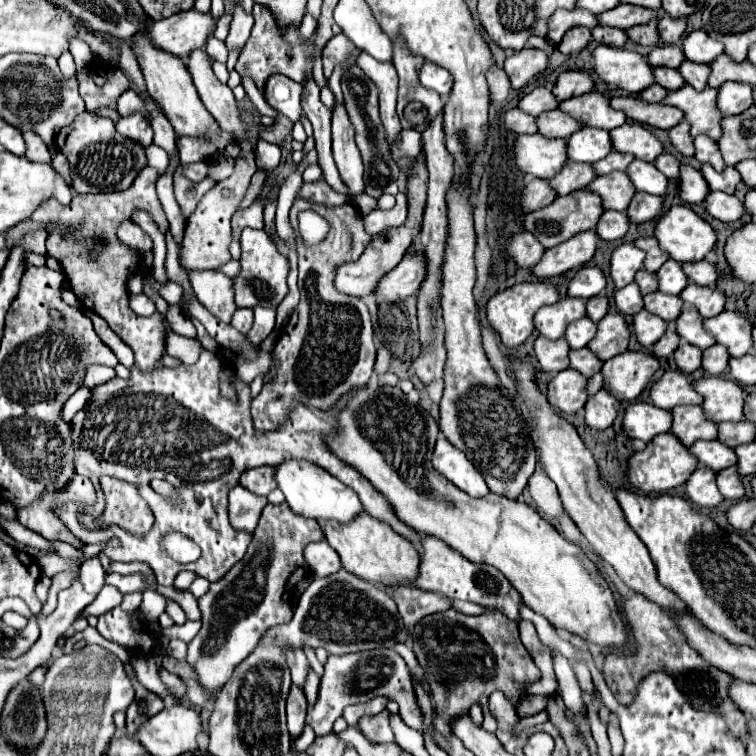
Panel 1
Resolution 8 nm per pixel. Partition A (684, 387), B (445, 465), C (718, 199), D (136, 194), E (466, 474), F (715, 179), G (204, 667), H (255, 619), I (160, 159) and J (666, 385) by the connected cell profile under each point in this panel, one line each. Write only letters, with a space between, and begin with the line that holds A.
A J
B E
C
D
F
G H
I

